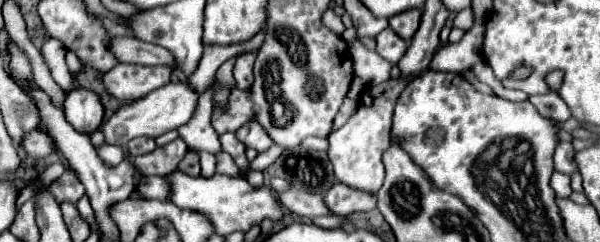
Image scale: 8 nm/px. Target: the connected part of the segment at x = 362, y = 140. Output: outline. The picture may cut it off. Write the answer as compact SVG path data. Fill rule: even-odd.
M398 78L398 80L388 80L384 84L372 84L364 90L360 108L358 112L338 130L330 134L330 162L334 164L336 178L342 184L348 184L350 188L376 194L384 182L384 164L382 164L382 152L388 148L390 140L390 130L392 130L392 114L396 100L404 86L412 80L410 78Z

